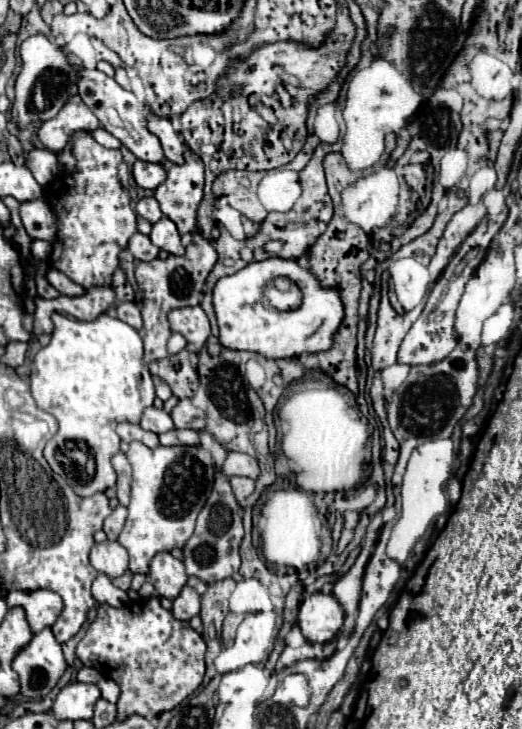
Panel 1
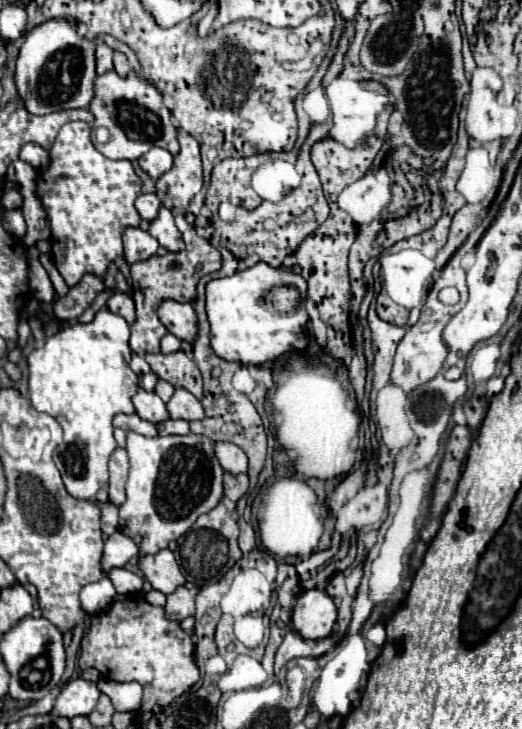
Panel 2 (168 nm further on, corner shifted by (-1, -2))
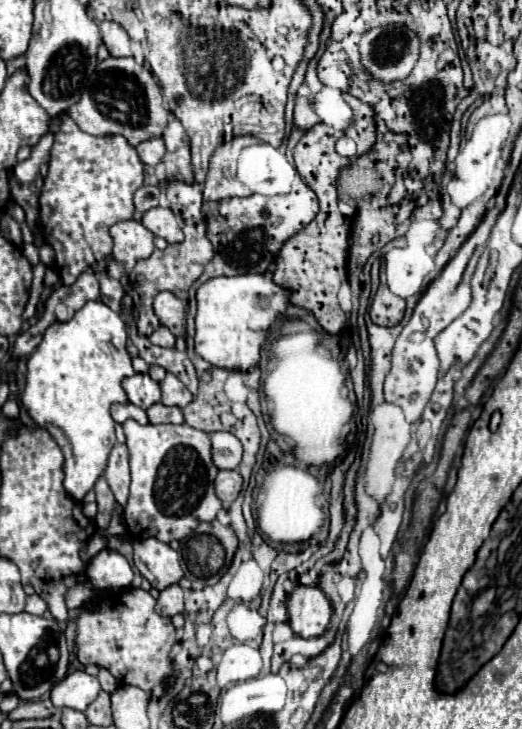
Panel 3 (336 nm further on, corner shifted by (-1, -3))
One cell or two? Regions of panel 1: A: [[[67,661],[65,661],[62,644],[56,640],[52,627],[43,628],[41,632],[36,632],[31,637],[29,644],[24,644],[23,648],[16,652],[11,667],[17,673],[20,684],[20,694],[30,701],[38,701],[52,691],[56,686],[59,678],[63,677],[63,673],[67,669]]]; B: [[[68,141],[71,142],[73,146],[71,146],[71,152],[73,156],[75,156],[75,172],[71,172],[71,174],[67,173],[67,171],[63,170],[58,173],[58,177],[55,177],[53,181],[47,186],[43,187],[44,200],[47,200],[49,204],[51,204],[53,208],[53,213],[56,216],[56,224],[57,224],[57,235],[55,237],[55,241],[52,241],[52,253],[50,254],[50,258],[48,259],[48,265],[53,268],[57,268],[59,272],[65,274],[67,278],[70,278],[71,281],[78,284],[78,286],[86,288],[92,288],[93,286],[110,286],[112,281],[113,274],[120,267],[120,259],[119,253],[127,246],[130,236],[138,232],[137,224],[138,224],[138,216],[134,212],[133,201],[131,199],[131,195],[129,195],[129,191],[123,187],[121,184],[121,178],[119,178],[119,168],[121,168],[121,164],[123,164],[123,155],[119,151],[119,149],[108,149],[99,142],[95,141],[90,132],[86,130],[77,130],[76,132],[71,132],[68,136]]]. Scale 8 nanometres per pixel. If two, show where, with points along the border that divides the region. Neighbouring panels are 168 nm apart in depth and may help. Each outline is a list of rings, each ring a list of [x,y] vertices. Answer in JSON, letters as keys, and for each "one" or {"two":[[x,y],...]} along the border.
{"A":"one","B":"one"}

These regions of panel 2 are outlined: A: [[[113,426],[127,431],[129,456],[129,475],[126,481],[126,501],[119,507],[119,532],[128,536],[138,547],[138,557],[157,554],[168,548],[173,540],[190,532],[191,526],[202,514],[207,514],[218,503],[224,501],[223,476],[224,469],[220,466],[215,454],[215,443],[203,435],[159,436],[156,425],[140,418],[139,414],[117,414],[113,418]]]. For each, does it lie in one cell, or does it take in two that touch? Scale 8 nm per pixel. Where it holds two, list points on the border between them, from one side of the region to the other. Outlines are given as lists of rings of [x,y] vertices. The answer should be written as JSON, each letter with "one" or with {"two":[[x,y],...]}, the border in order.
{"A":{"two":[[127,431],[135,431],[145,437],[158,435]]}}

